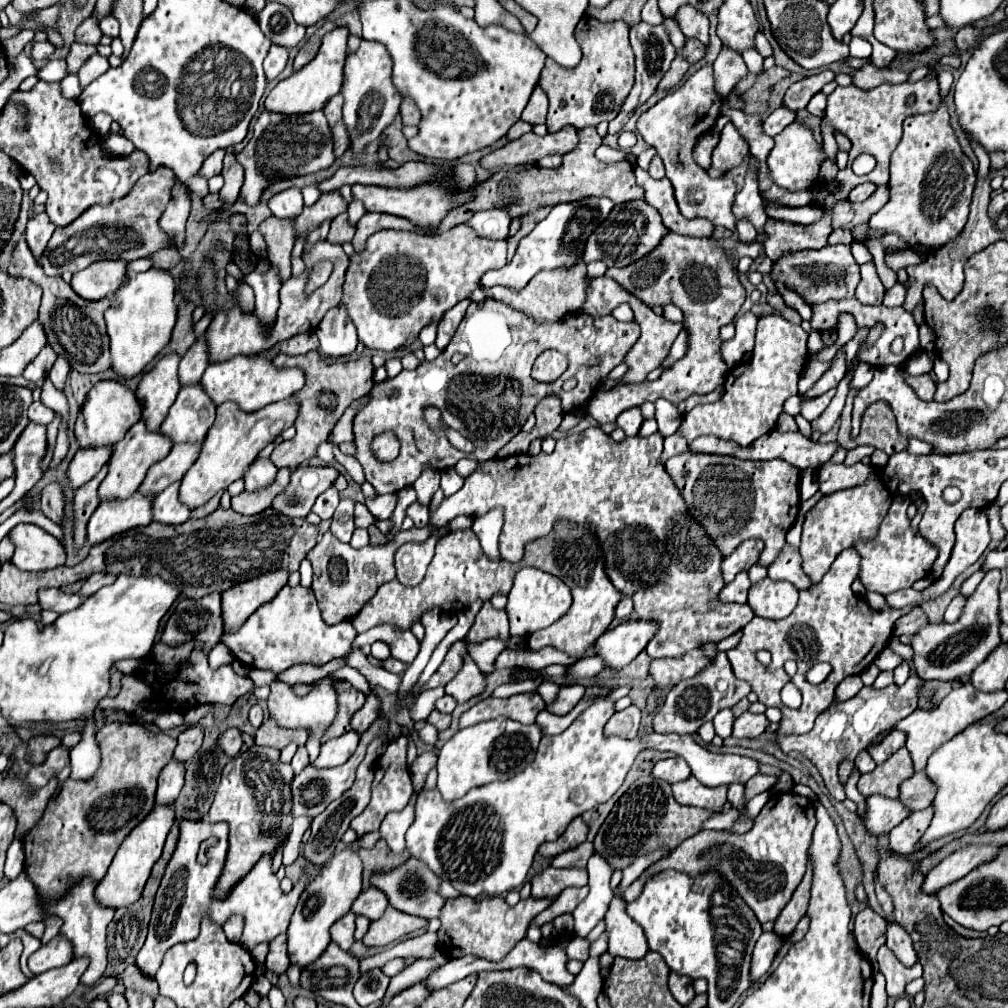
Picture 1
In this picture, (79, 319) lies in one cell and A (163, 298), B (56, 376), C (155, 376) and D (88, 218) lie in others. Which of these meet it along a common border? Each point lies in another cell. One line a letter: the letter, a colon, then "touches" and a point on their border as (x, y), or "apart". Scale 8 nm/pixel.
A: touches (107, 333)
B: touches (66, 360)
C: apart
D: touches (44, 270)

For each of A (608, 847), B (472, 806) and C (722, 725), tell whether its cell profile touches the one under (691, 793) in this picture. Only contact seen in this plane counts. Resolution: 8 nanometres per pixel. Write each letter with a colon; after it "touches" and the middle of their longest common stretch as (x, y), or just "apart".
A: touches (695, 805)
B: touches (707, 785)
C: apart

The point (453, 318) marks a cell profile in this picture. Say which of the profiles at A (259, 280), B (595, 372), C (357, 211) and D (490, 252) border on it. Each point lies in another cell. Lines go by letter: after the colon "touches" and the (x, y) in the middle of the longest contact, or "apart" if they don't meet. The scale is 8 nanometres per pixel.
A: apart
B: touches (458, 326)
C: apart
D: touches (452, 307)

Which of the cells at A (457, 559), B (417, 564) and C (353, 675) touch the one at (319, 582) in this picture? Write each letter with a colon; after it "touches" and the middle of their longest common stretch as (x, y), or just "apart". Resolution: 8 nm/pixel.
A: touches (372, 596)
B: touches (394, 562)
C: apart

